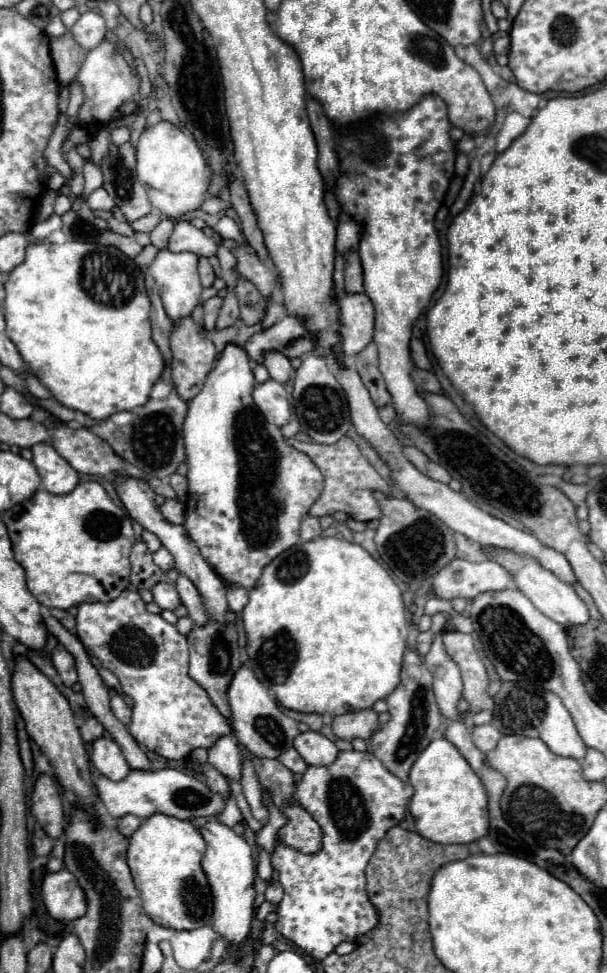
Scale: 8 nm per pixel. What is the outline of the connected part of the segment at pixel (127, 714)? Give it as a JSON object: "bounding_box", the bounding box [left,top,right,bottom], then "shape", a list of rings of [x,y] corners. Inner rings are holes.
{"bounding_box":[109,690,131,724],"shape":[[[109,690],[109,698],[111,698],[111,710],[113,710],[113,714],[123,724],[129,724],[131,722],[131,708],[129,708],[127,700],[119,692],[115,692],[115,690]]]}

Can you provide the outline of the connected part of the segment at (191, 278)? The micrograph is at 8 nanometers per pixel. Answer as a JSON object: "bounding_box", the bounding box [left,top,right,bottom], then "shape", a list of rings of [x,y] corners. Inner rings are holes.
{"bounding_box":[149,250,201,324],"shape":[[[161,250],[155,258],[155,262],[149,268],[149,274],[155,280],[155,288],[157,294],[161,296],[161,302],[165,304],[165,312],[169,312],[169,320],[173,320],[173,324],[177,324],[177,320],[181,320],[181,316],[191,316],[193,308],[201,304],[201,282],[199,282],[199,274],[197,274],[197,256],[195,254],[185,254],[185,252],[169,252],[169,250]]]}

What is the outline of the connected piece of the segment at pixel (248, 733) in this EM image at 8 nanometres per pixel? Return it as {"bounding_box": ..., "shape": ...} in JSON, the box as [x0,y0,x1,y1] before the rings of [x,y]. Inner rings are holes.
{"bounding_box":[227,666,299,758],"shape":[[[241,666],[237,670],[227,696],[229,696],[229,704],[231,704],[231,726],[235,728],[235,738],[241,744],[245,744],[245,748],[253,756],[277,758],[285,748],[293,746],[293,740],[299,734],[297,722],[279,710],[273,696],[269,696],[267,686],[261,680],[257,680],[257,676],[251,668]],[[265,716],[271,716],[271,718],[265,718]]]}

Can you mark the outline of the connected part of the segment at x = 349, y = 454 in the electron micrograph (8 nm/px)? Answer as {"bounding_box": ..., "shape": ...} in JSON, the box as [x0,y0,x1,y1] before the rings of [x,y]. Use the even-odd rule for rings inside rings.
{"bounding_box":[289,436,389,522],"shape":[[[343,436],[337,444],[317,444],[317,442],[299,442],[295,438],[289,438],[289,444],[301,452],[305,452],[317,468],[325,476],[325,490],[319,496],[319,500],[311,506],[309,514],[311,516],[325,516],[325,514],[335,514],[335,512],[347,512],[351,518],[369,522],[373,518],[381,518],[381,508],[377,508],[377,500],[373,492],[389,492],[389,484],[377,474],[377,470],[367,462],[367,458],[359,452],[357,444],[349,438]]]}

